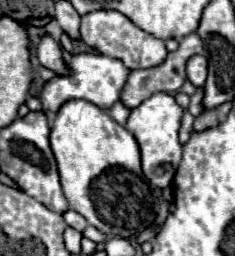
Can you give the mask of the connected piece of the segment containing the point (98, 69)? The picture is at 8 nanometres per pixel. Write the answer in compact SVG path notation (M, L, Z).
M77 54L71 58L69 68L71 68L69 76L55 76L53 80L49 80L45 84L45 88L41 92L41 104L49 112L49 116L53 116L61 108L61 102L67 102L73 98L83 98L103 110L109 110L113 106L113 102L119 100L121 90L131 72L121 60L103 56L103 54Z

